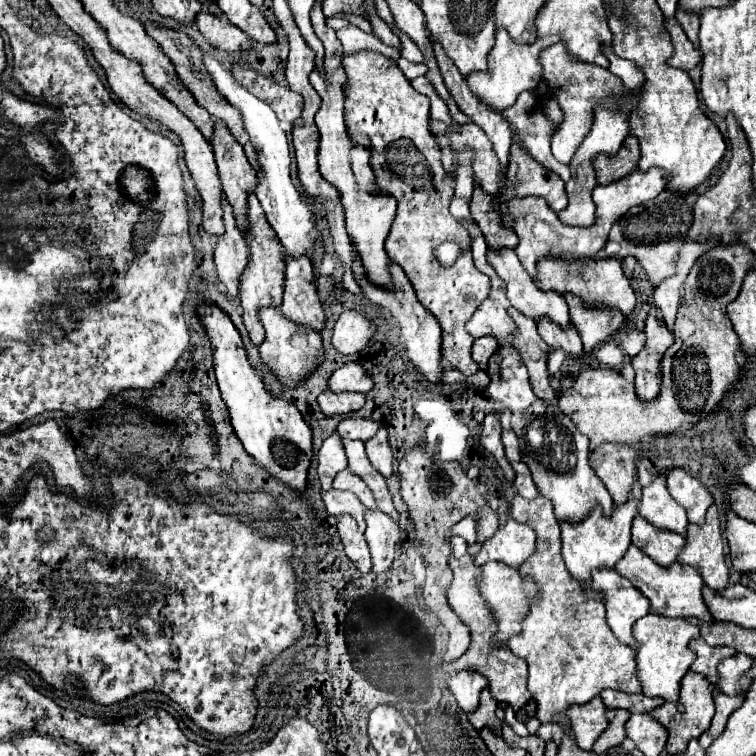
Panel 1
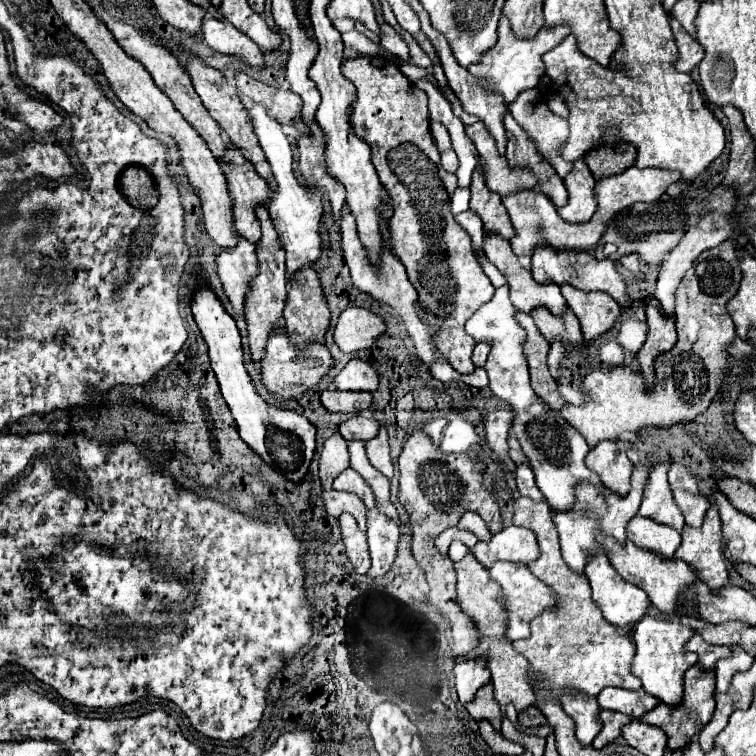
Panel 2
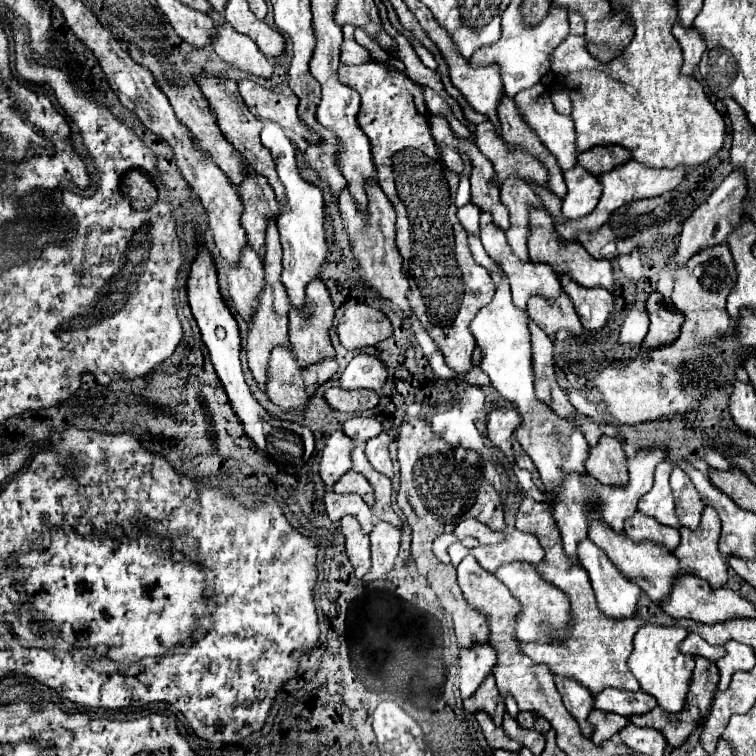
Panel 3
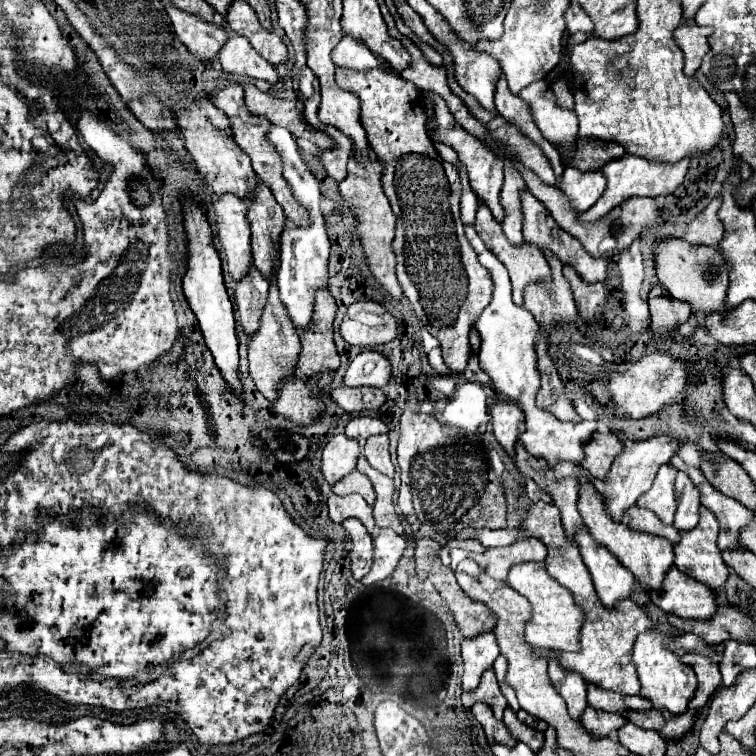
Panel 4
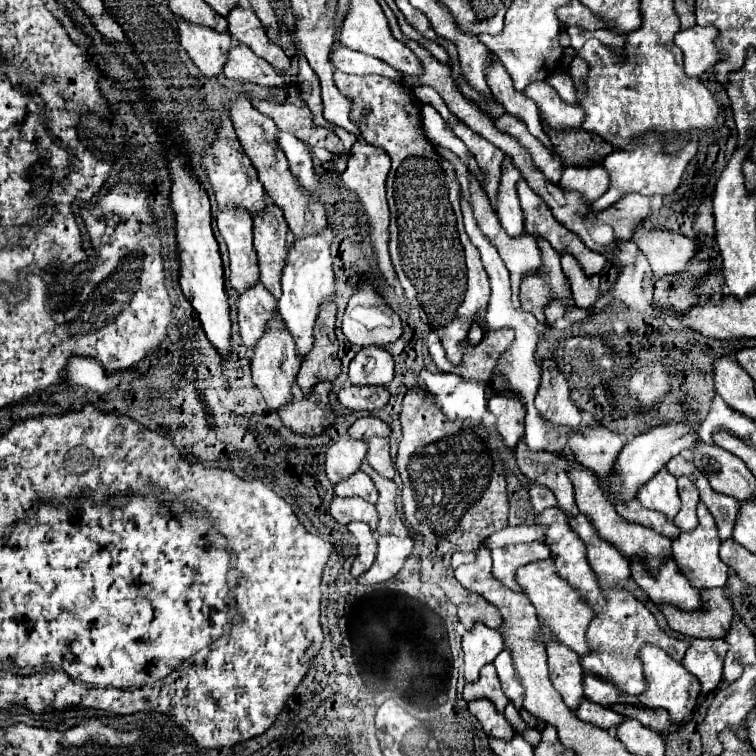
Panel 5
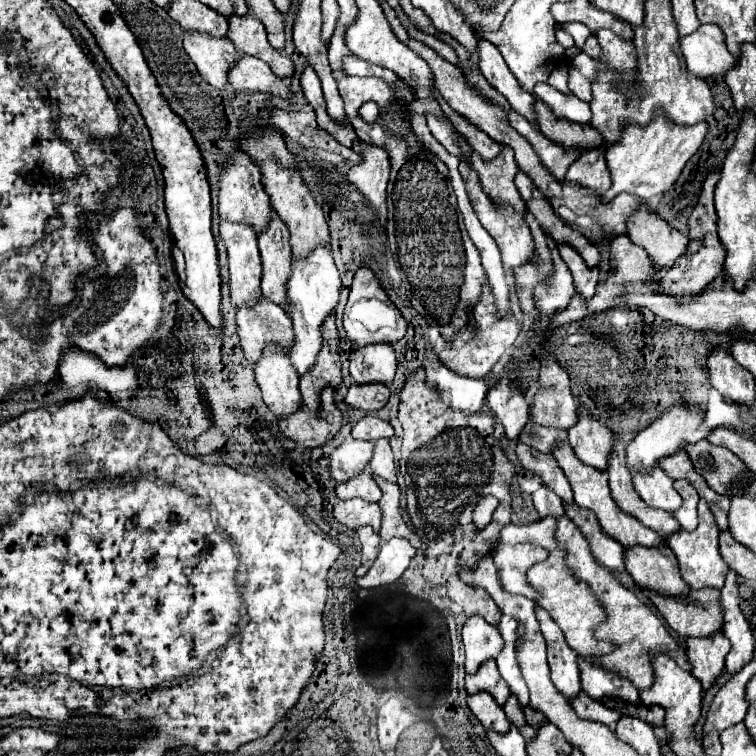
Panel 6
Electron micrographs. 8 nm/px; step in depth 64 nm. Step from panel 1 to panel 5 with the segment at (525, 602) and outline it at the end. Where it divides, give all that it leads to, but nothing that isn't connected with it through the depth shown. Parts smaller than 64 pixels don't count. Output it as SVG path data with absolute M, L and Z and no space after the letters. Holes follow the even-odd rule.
M544 560L544 562L532 562L530 566L522 566L516 574L518 584L522 590L528 594L530 602L534 604L540 620L540 632L550 630L562 644L566 644L570 650L574 650L578 656L586 656L590 652L590 646L586 642L586 630L596 612L588 608L586 600L576 594L578 590L570 586L566 580L562 580L556 572L554 560Z

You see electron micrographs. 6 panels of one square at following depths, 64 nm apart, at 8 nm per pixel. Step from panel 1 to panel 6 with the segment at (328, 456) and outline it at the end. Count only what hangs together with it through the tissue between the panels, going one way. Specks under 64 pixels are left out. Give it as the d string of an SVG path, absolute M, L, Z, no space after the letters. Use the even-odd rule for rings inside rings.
M348 440L344 442L334 454L330 472L336 482L346 482L354 476L358 476L374 454L374 442L360 442L360 440Z

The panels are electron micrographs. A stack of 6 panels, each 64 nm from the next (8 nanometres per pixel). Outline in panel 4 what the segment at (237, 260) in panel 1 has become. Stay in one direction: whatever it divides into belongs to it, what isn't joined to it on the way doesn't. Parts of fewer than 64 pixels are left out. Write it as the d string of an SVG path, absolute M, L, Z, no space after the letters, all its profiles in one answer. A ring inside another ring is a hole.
M250 268L250 274L236 284L236 304L240 314L240 324L246 336L254 336L260 328L260 316L268 302L270 284L260 276L256 268Z

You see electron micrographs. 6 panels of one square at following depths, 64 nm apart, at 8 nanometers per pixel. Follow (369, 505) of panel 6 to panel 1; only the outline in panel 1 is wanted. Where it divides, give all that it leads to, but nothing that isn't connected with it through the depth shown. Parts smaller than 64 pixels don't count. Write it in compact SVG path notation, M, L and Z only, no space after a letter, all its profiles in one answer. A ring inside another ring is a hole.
M328 490L322 492L322 500L326 504L326 510L330 516L342 516L342 514L350 514L356 518L358 528L364 532L366 530L366 522L364 522L364 504L356 498L356 494L352 492L344 492L344 490Z

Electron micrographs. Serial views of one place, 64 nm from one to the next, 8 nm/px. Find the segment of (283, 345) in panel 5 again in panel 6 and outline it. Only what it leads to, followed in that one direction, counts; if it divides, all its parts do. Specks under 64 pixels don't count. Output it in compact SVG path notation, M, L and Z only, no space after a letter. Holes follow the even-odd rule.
M274 346L266 348L264 356L256 364L256 382L266 406L276 414L276 418L290 416L304 406L298 388L300 378L292 372L286 352L276 350Z

